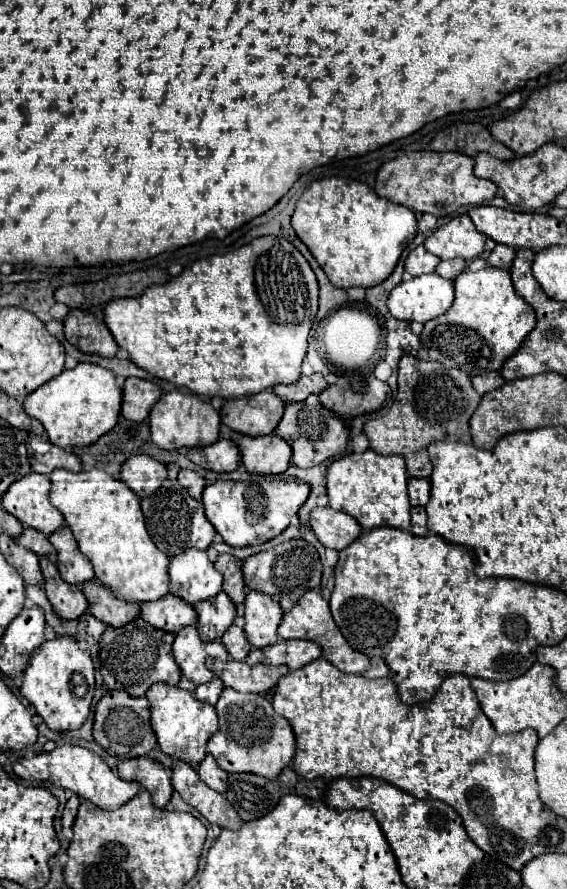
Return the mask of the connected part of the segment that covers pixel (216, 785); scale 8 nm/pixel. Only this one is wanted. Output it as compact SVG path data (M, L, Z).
M208 753L208 755L204 757L204 761L200 763L200 767L198 767L198 775L200 775L200 779L202 779L208 787L212 787L212 789L218 791L218 793L224 793L228 773L226 773L224 769L218 767L216 759L214 759L210 753Z

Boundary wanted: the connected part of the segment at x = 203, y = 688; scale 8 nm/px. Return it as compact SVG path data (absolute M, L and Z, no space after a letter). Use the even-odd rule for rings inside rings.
M214 677L210 683L198 685L198 689L194 691L194 695L196 695L196 699L198 699L198 701L204 701L204 703L214 705L214 703L218 701L218 697L220 697L222 689L224 689L224 685L220 683L220 679L216 679L216 677Z

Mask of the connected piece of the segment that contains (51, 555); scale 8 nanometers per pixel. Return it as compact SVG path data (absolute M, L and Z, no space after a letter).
M32 527L24 529L24 533L18 537L16 543L22 545L22 547L26 547L26 549L30 549L30 551L34 551L36 555L44 555L44 557L48 557L48 559L52 559L52 561L58 559L58 553L56 553L56 549L52 547L52 543L48 541L48 537L46 537L44 533L32 529Z

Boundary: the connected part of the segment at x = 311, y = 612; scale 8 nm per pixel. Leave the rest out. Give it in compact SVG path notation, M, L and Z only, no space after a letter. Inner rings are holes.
M318 589L306 591L300 597L300 601L290 611L284 613L284 619L278 627L278 635L282 639L310 639L310 641L316 641L322 647L322 657L344 673L364 673L366 669L370 669L370 659L366 655L354 651L348 645L348 641L344 639L344 635L340 633L340 629L336 627L332 615L330 615L328 601L324 601L324 597L320 595Z

